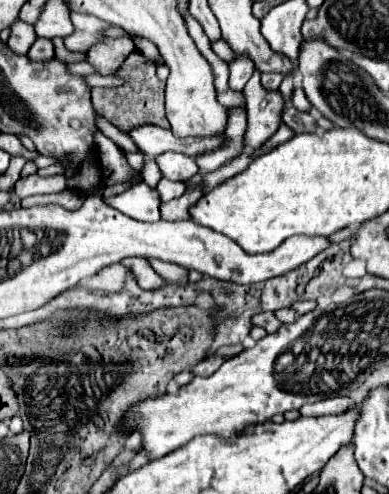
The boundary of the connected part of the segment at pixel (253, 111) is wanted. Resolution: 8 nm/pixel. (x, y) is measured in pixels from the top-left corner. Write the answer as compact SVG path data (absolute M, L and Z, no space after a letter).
M254 70L254 76L250 78L244 96L248 106L248 128L244 132L244 146L256 150L278 130L284 100L278 90L268 92L262 88L258 70Z

